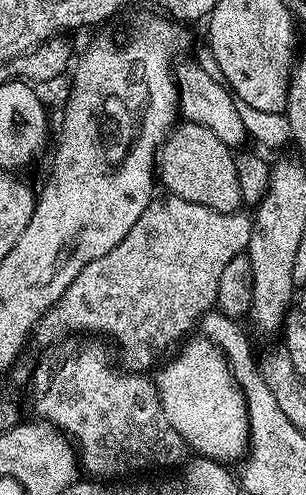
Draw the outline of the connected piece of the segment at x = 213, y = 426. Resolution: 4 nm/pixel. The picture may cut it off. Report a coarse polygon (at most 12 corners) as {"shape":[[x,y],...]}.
{"shape":[[195,338],[154,376],[169,429],[228,466],[248,447],[244,392]]}

